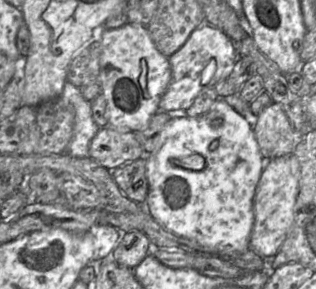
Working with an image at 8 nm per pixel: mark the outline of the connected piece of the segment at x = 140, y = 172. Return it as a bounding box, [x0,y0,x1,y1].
[112,158,148,207]

